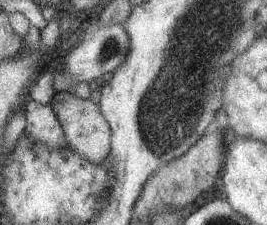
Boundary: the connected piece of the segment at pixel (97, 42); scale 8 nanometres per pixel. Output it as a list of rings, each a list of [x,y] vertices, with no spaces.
[[[87,21],[86,29],[82,33],[82,43],[70,49],[62,59],[62,73],[50,70],[52,74],[52,89],[55,93],[67,92],[74,83],[91,81],[100,82],[104,73],[112,72],[126,57],[130,39],[122,24],[100,27],[97,22]]]

